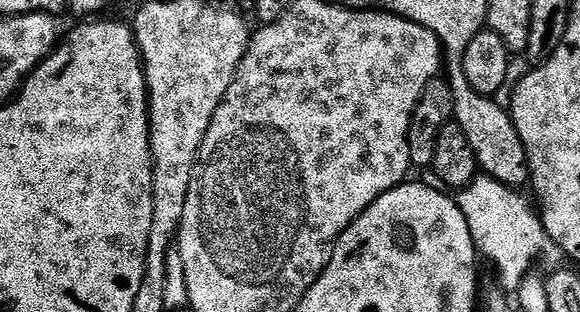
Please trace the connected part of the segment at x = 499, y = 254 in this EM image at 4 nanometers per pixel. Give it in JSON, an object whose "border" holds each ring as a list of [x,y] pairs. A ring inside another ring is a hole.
{"border":[[[479,174],[469,186],[457,193],[456,199],[464,218],[468,222],[468,230],[474,239],[474,247],[483,257],[494,263],[496,279],[507,293],[517,293],[522,281],[531,275],[534,263],[541,256],[555,251],[554,243],[544,230],[542,217],[535,205],[522,197],[521,191],[515,190],[492,179],[491,176]]]}

